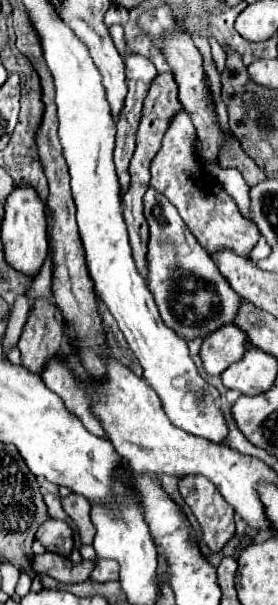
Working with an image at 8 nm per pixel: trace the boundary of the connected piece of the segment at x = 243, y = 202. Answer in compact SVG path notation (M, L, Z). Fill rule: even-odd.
M206 164L206 170L210 170L210 174L214 174L214 178L220 180L224 190L238 204L240 212L250 220L252 218L252 212L250 212L250 206L248 206L250 204L250 188L244 182L242 174L236 168L220 168L220 166L212 166L212 164Z

